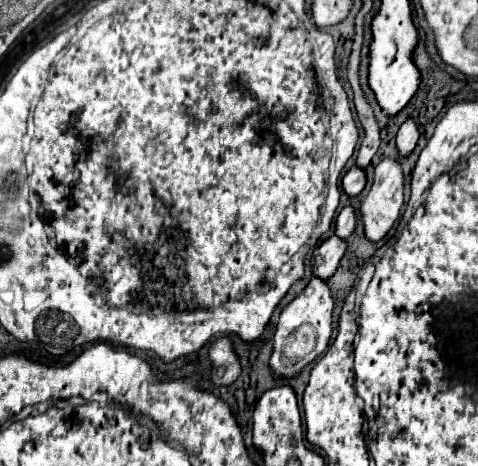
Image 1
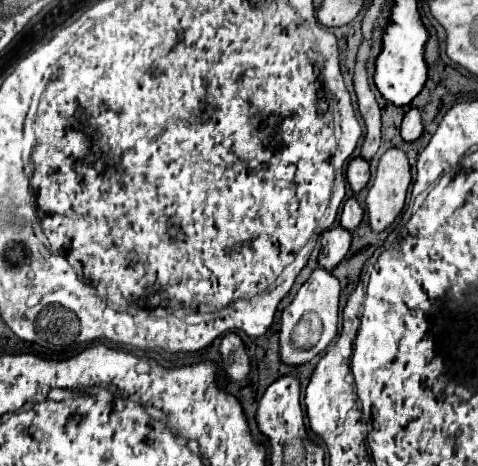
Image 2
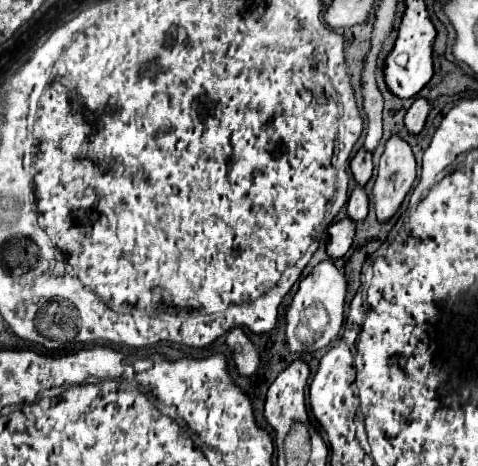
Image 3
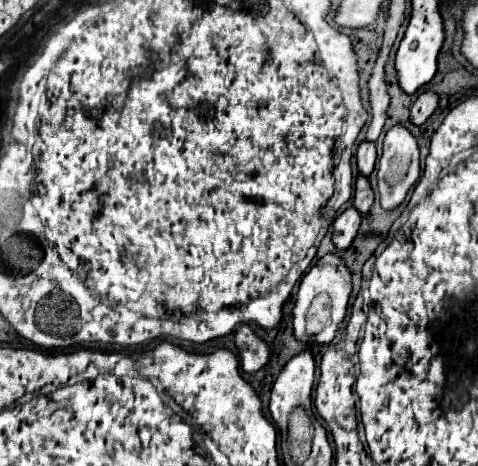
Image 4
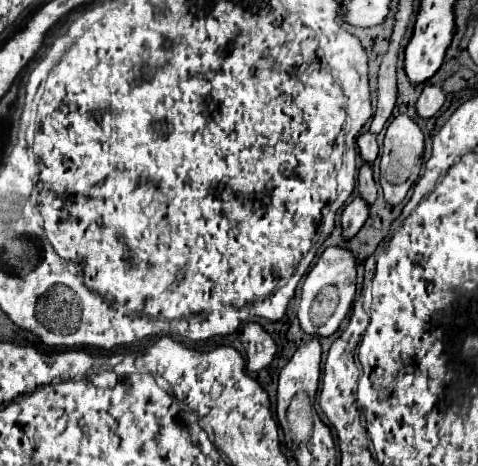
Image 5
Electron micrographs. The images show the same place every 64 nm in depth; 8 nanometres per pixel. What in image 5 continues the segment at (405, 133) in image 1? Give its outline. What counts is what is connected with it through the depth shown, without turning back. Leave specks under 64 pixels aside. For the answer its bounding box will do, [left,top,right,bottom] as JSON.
[416,84,446,118]

